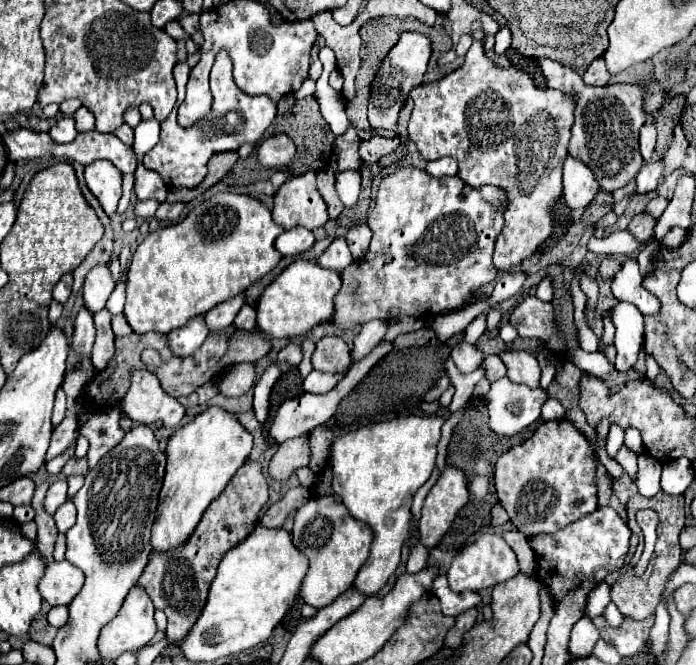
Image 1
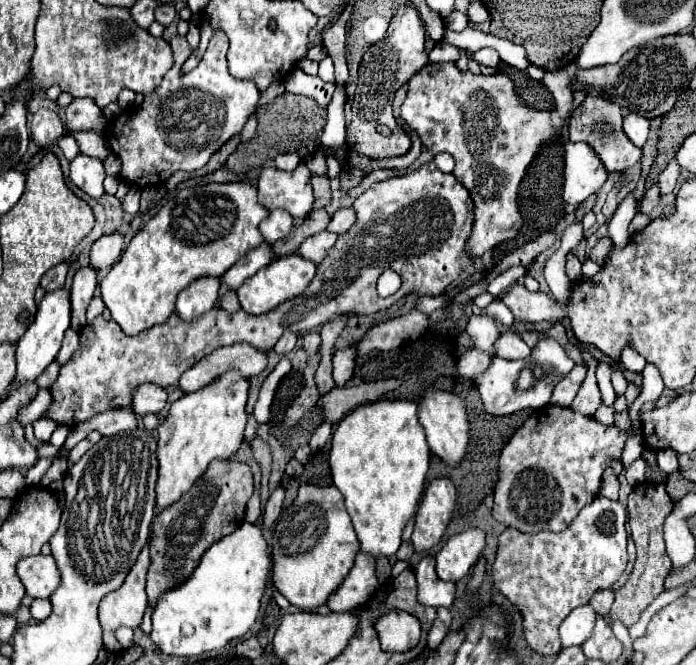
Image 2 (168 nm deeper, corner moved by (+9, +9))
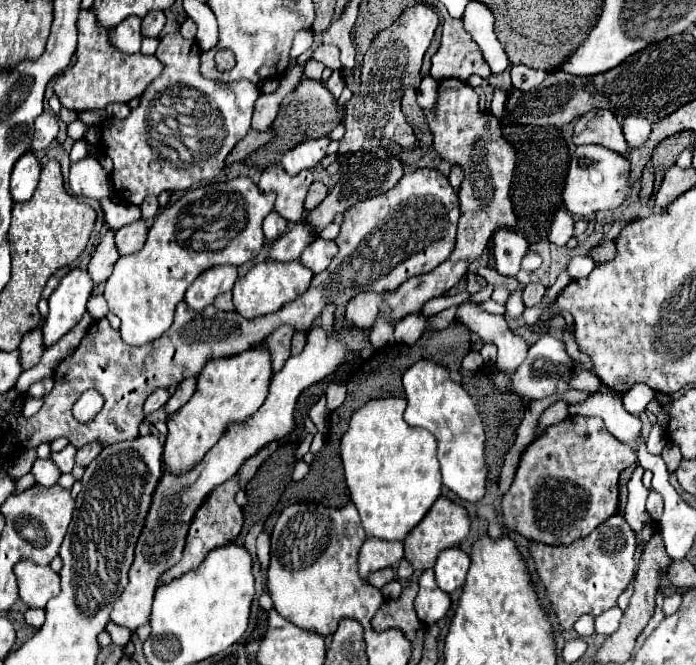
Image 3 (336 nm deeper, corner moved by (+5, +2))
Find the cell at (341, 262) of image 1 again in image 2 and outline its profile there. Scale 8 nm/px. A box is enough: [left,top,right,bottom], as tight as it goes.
[299,230,337,264]

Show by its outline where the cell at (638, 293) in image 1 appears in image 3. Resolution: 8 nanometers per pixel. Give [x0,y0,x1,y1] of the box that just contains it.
[569,255,596,279]

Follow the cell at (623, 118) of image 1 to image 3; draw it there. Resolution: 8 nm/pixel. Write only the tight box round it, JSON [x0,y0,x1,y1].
[573,111,627,155]

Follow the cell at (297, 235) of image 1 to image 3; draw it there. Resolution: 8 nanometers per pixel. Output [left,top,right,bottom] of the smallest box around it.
[263,211,287,241]

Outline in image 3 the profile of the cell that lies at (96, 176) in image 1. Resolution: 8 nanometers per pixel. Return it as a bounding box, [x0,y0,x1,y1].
[69,157,111,199]

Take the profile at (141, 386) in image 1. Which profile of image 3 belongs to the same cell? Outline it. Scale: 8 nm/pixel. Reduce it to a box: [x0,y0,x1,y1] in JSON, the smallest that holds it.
[145,389,169,415]

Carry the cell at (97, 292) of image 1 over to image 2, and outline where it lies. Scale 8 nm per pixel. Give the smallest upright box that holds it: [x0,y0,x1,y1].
[91,232,125,274]

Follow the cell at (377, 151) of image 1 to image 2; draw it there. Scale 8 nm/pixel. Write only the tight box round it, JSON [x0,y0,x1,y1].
[347,4,427,158]

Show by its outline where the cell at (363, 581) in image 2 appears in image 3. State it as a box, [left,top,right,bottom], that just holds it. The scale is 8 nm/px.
[359,539,403,581]

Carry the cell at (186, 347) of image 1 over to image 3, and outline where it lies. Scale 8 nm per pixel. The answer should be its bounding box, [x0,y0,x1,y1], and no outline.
[185,265,237,311]

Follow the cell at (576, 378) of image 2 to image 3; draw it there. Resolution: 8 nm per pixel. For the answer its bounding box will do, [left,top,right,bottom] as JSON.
[537,401,569,435]

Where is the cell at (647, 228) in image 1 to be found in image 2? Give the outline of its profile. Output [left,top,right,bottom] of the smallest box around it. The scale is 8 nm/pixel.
[641,182,661,214]

